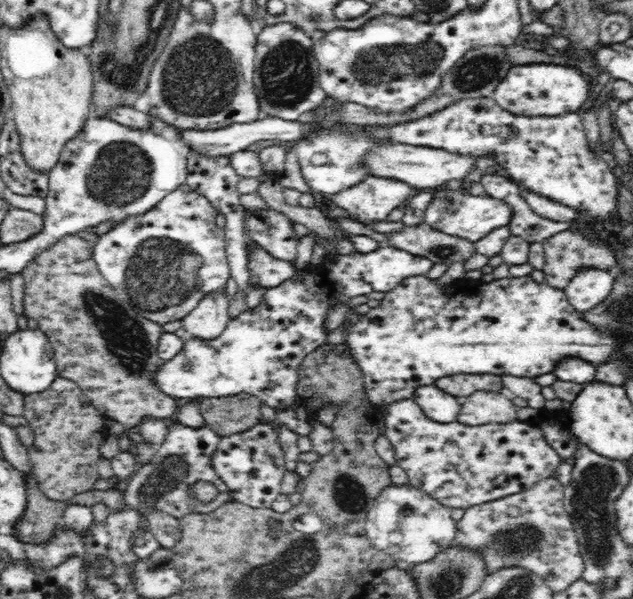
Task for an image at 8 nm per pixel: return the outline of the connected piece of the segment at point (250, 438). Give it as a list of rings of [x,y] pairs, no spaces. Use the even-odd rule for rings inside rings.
[[[261,421],[247,431],[220,437],[219,445],[214,451],[211,463],[217,477],[229,488],[232,500],[255,509],[271,509],[271,504],[281,494],[280,486],[287,473],[284,451],[278,440],[277,428]]]

